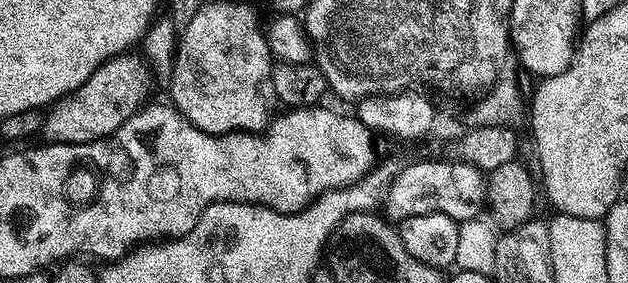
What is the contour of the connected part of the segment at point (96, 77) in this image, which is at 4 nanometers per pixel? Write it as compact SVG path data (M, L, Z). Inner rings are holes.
M137 53L117 55L95 69L77 91L58 99L44 112L40 134L46 135L44 138L51 143L93 143L96 139L108 139L141 110L149 89L151 74L144 58Z

